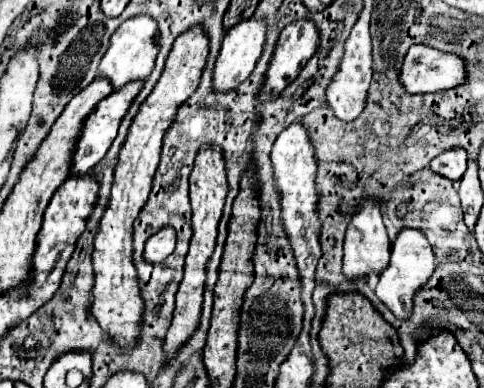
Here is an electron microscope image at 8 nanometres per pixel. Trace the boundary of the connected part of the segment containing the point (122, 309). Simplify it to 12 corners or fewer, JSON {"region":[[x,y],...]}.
{"region":[[208,38],[174,40],[118,154],[94,236],[92,316],[132,346],[144,302],[132,222],[162,136],[196,90]]}

